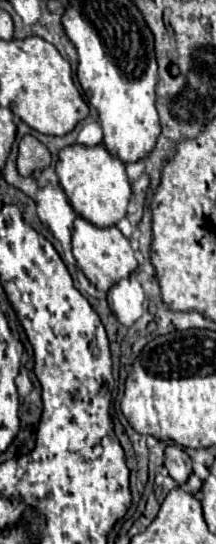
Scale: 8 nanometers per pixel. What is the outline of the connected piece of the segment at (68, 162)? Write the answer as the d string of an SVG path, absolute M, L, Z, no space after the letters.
M71 144L59 152L59 160L55 168L71 206L85 220L93 222L95 226L115 226L121 218L127 216L131 182L125 174L125 164L113 154L109 154L105 146Z

